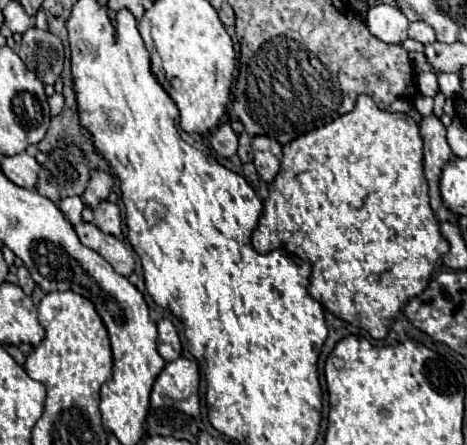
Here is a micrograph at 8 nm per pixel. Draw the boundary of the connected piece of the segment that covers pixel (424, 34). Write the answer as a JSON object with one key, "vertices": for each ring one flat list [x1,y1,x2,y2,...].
{"vertices":[[414,21,414,23,410,23,410,27,408,27,408,37,410,37,410,39,416,39,416,41,420,41,420,43,424,43,424,45,436,41,436,35,434,35,432,25,428,25,428,23,424,23,424,21]]}

